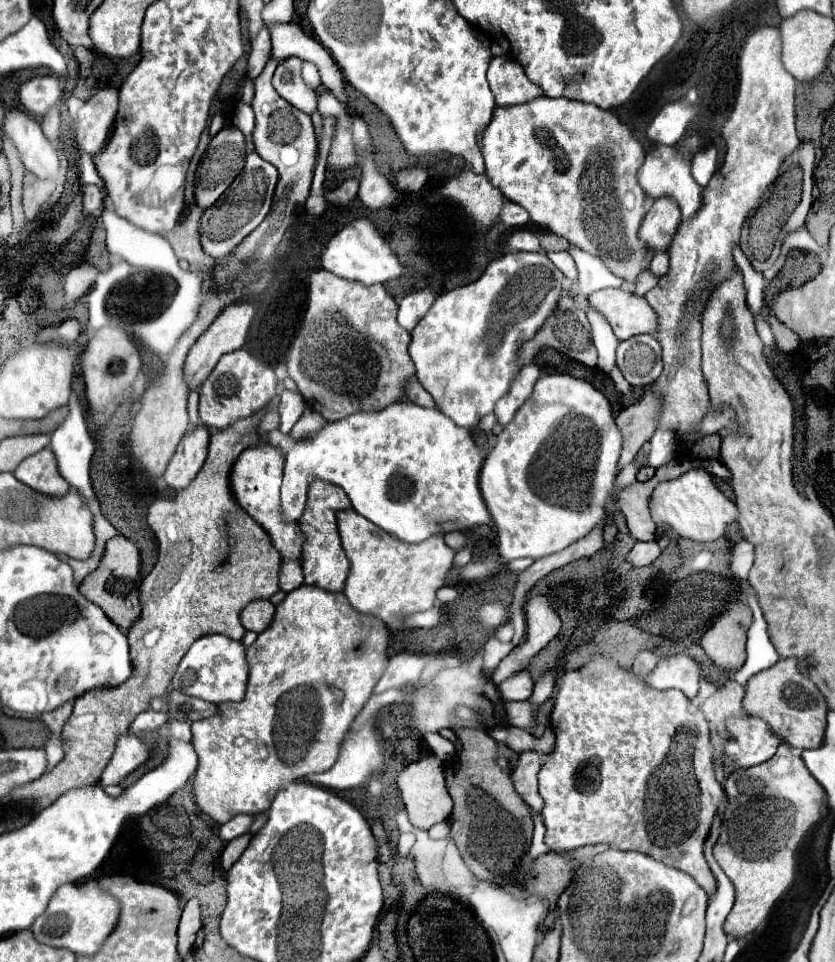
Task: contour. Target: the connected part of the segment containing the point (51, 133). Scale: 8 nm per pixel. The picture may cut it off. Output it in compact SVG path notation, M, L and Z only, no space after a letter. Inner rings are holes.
M52 107L42 119L40 119L42 131L48 137L48 141L56 141L58 139L58 127L60 127L60 111L56 107Z

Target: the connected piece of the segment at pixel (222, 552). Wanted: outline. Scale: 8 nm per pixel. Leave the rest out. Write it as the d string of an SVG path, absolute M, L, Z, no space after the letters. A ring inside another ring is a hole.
M266 409L260 411L254 417L242 419L222 431L212 429L210 431L210 445L208 445L208 457L196 475L196 479L184 489L176 493L176 499L158 499L148 509L148 525L154 531L158 539L158 563L154 569L146 575L140 587L140 617L132 623L128 633L128 645L132 649L132 669L136 673L130 677L130 681L124 681L124 685L112 687L112 689L98 689L96 693L84 693L84 697L78 697L74 701L74 711L70 719L64 725L62 731L62 747L64 747L64 759L52 769L46 771L36 781L30 781L28 785L16 787L6 799L16 803L18 813L40 813L44 807L48 807L52 801L56 801L60 795L64 795L70 789L96 785L100 781L102 771L110 763L114 755L114 747L118 737L128 733L130 723L144 711L150 709L150 701L156 697L162 697L168 691L168 685L172 681L172 675L180 663L180 659L186 655L188 647L196 641L196 637L208 635L208 633L222 633L236 641L240 641L246 633L242 627L238 615L244 609L248 601L254 599L270 599L278 591L278 569L280 569L280 555L270 545L270 539L266 531L250 519L244 509L236 503L236 499L230 493L228 475L238 459L238 455L260 441L260 435L256 433L258 421L264 417Z

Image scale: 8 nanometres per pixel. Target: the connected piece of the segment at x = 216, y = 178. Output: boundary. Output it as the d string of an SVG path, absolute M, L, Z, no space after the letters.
M228 127L228 129L222 129L216 137L212 137L212 141L200 161L198 177L196 177L194 197L196 197L196 203L200 205L200 209L208 209L210 205L214 205L218 201L218 197L230 187L234 177L242 171L244 159L246 159L246 147L244 147L244 135L240 129Z

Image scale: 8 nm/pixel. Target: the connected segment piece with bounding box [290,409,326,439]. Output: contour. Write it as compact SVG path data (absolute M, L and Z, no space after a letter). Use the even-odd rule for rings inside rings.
M306 409L304 413L302 413L302 417L300 417L300 421L292 427L292 431L290 431L290 435L294 437L294 439L300 439L300 437L306 437L308 433L314 433L316 429L320 429L322 427L322 423L326 423L314 409Z

